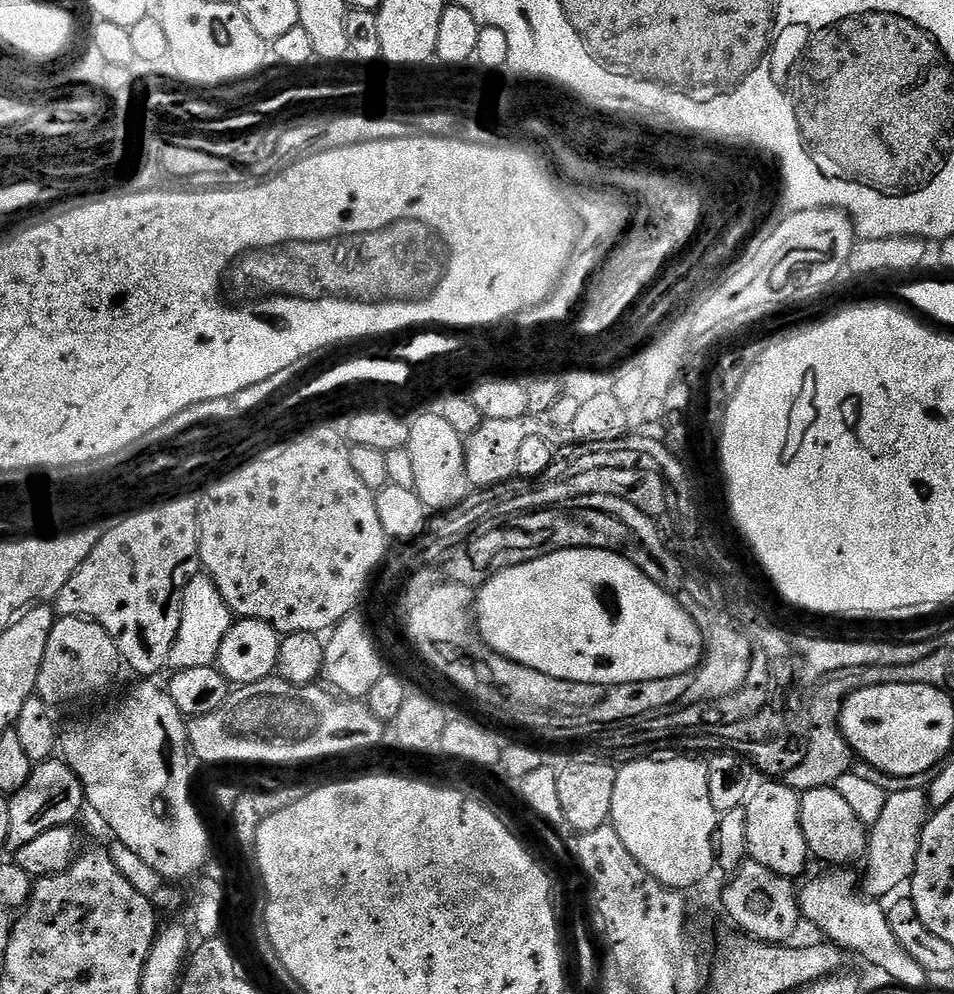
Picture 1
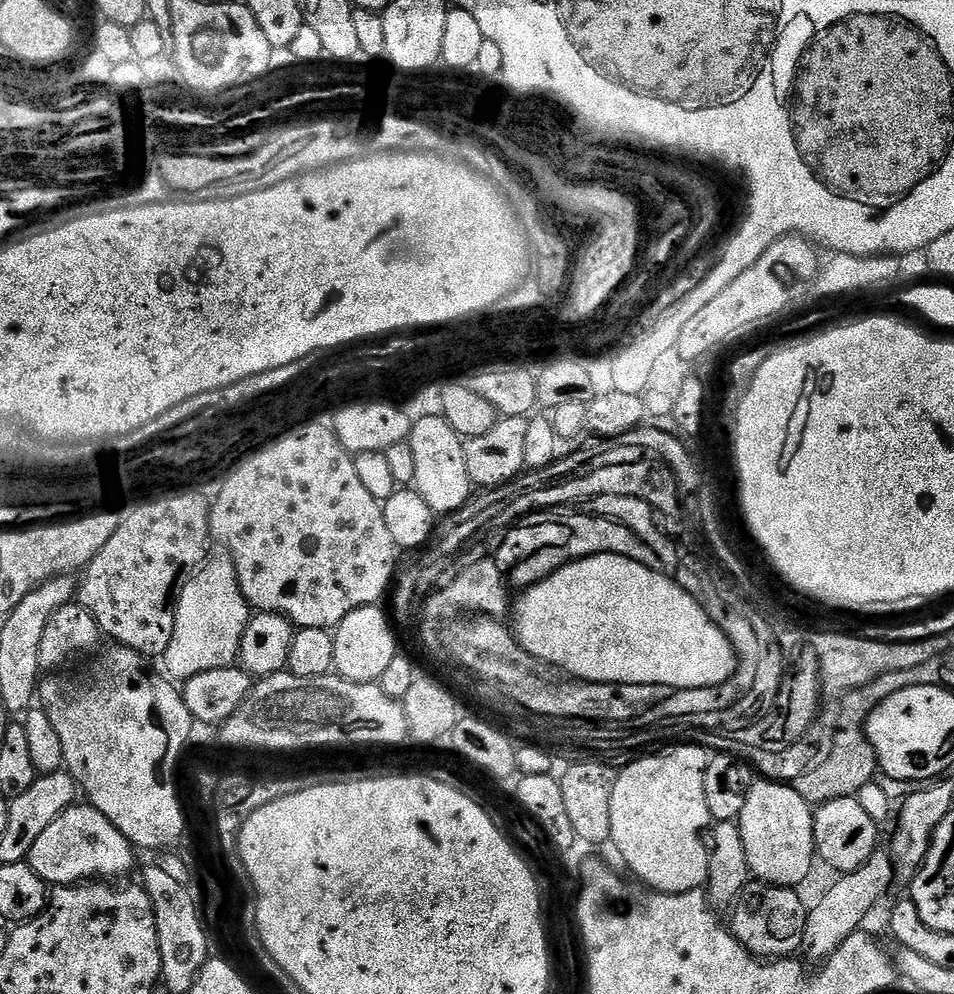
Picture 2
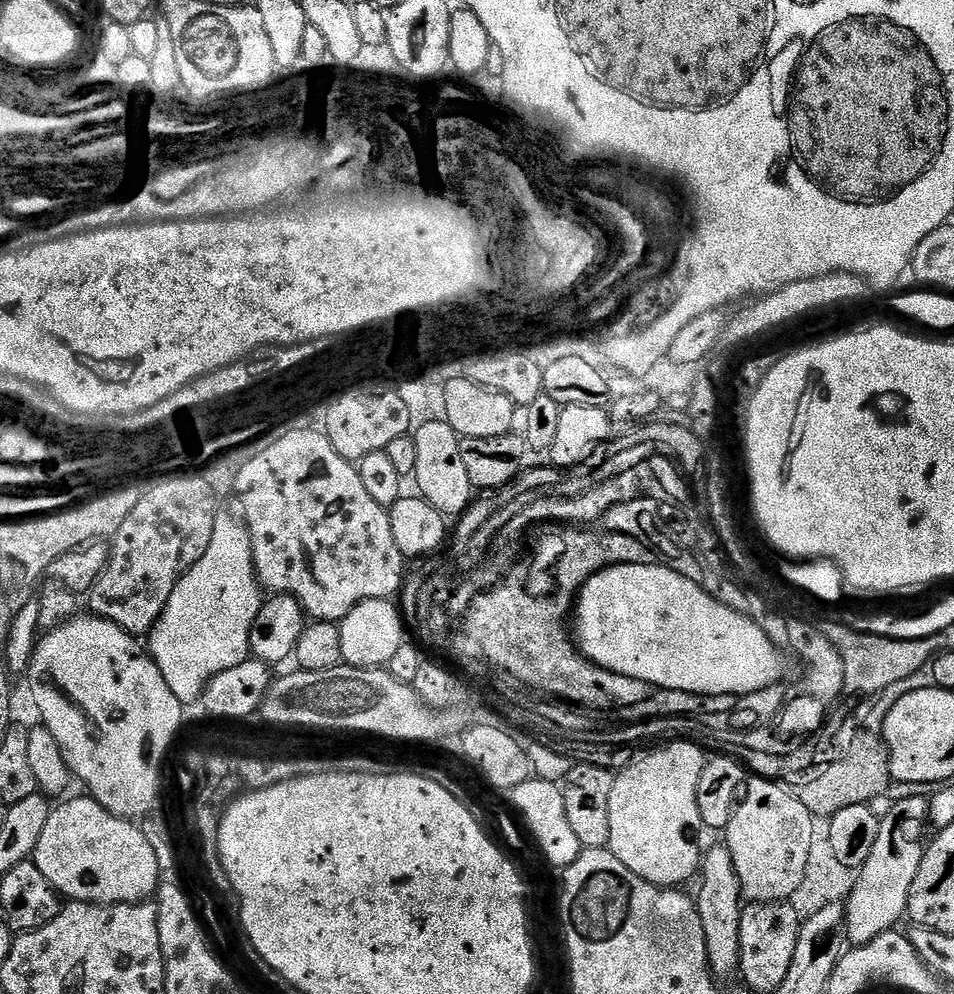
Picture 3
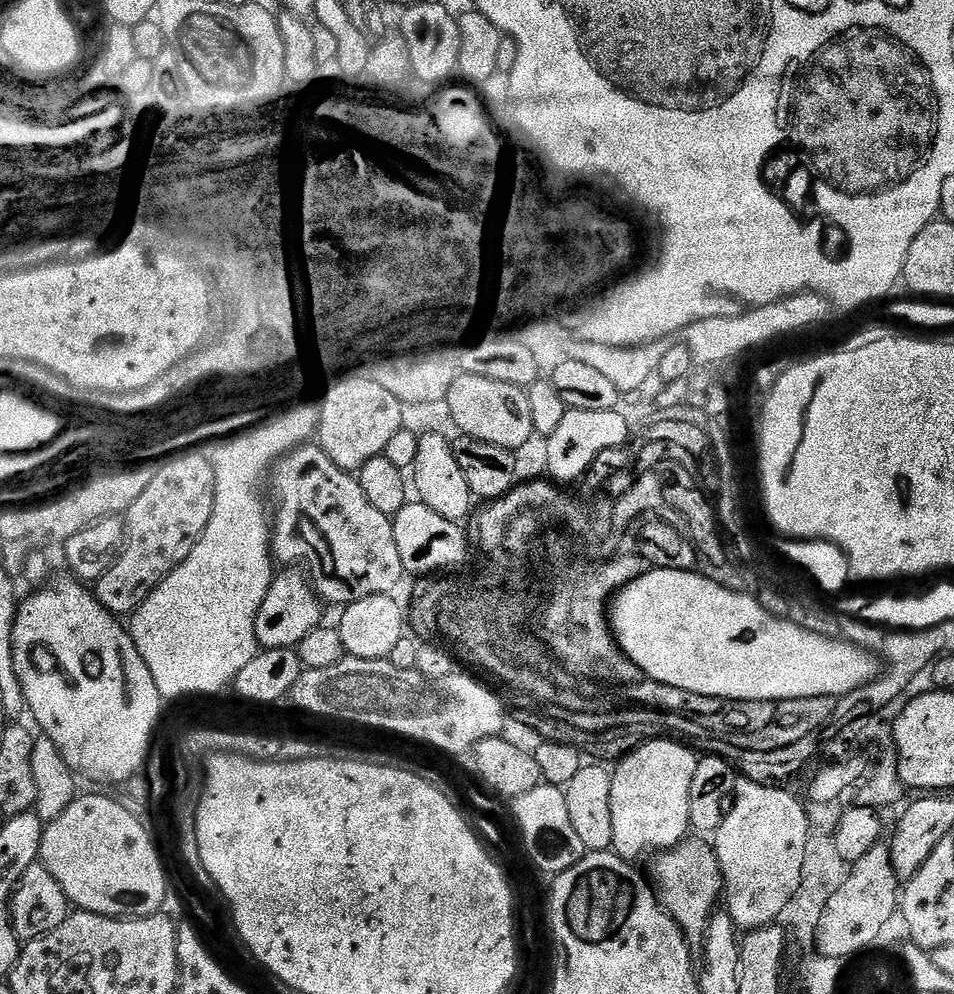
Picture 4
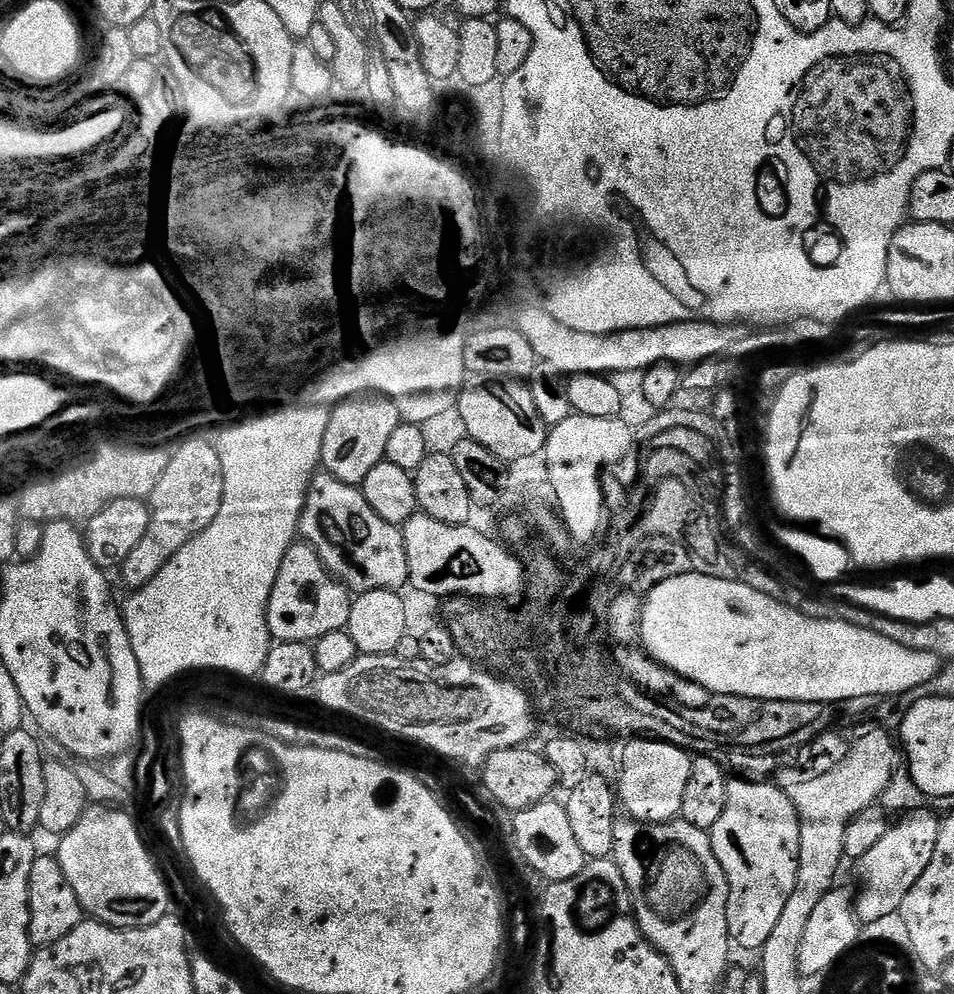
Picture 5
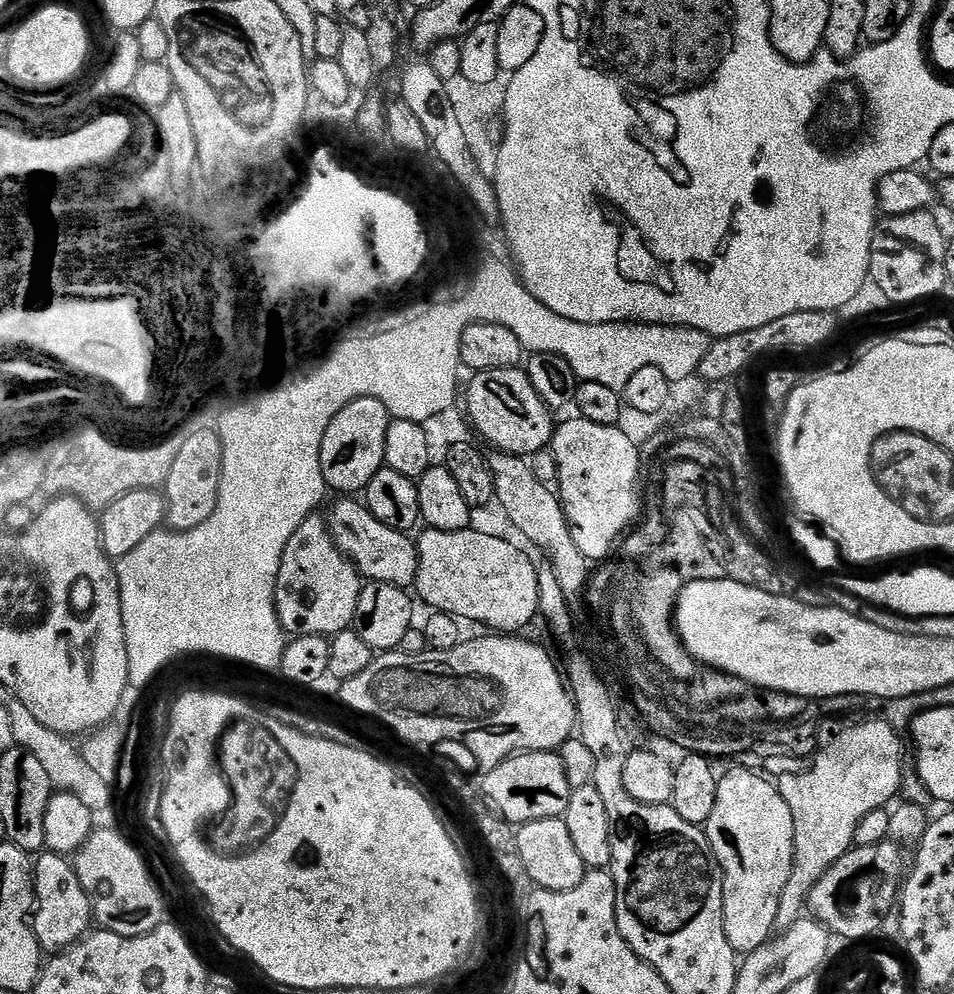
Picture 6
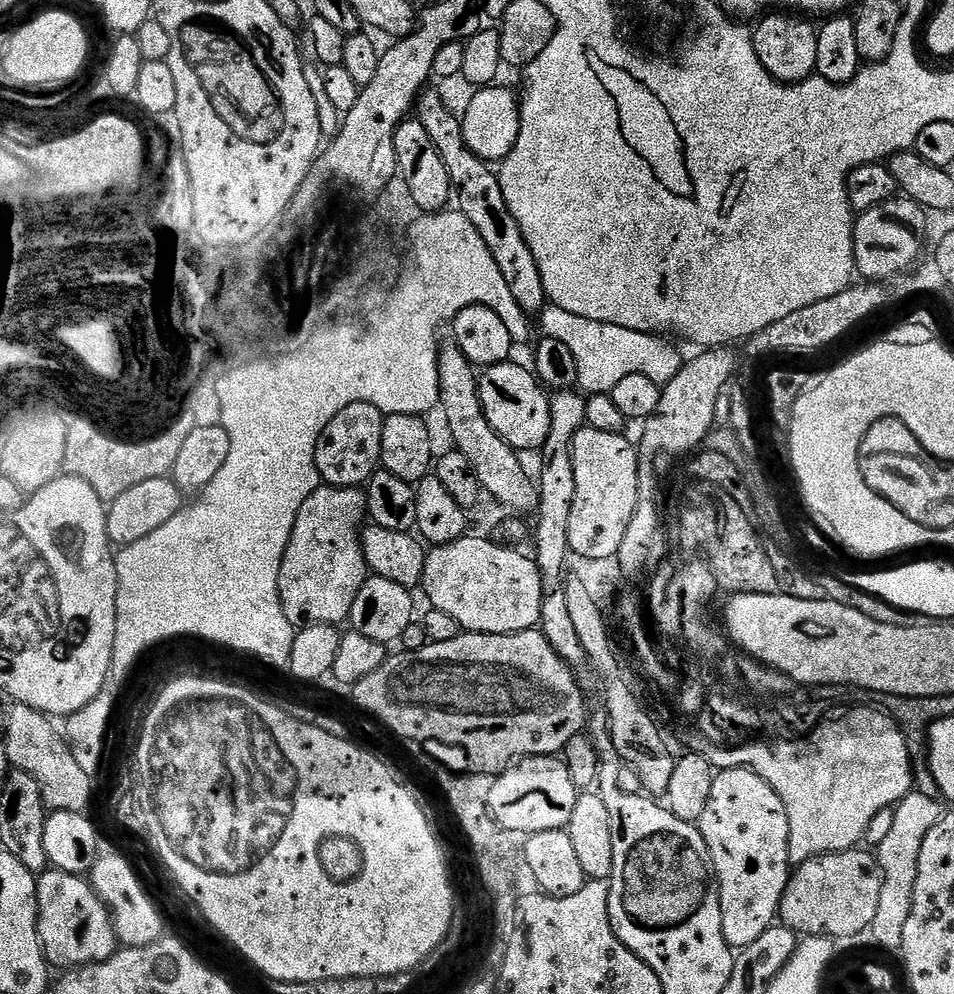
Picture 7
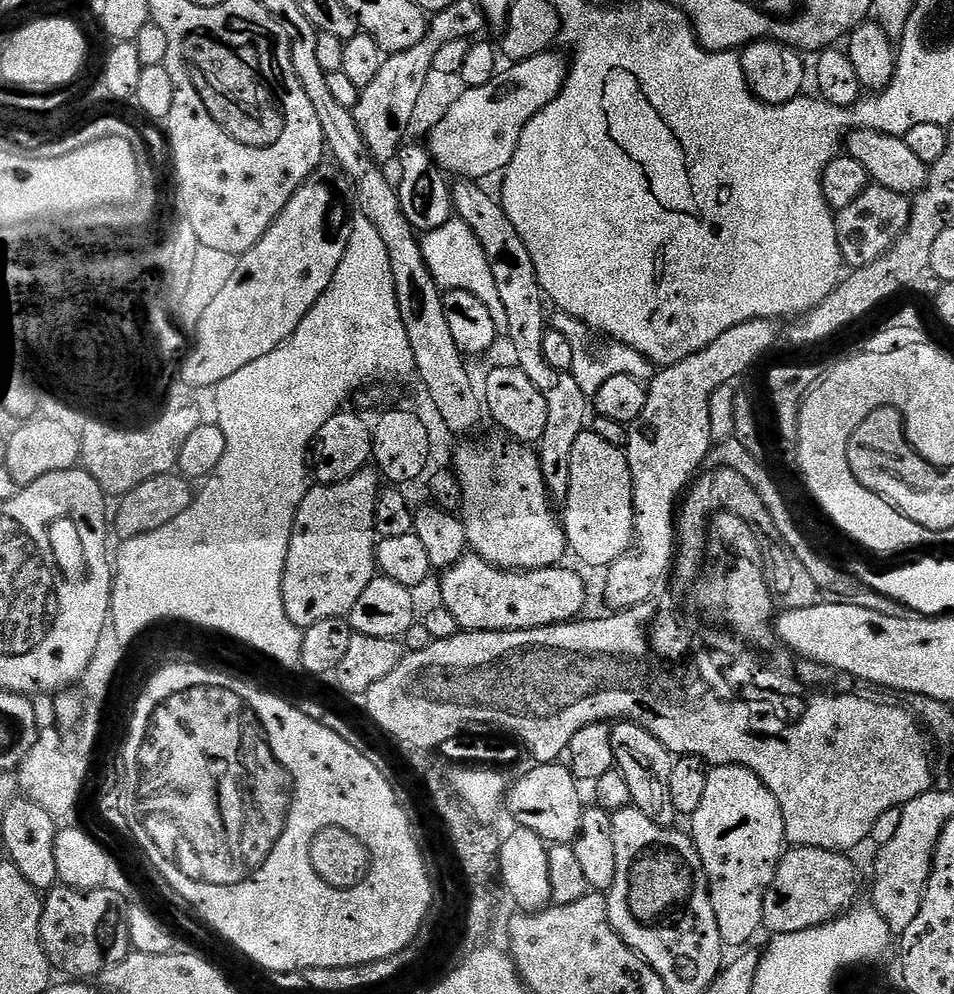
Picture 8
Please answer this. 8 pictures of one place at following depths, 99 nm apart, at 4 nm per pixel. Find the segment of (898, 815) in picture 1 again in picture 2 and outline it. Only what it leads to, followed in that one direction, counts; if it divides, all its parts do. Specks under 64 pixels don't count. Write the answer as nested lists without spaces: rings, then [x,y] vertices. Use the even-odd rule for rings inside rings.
[[[884,850],[876,851],[862,866],[858,866],[858,870],[843,873],[823,901],[808,910],[802,945],[803,959],[815,962],[829,960],[838,946],[846,942],[846,938],[861,931],[863,924],[860,923],[871,914],[872,907],[883,898],[891,884],[894,884],[894,865],[891,855]]]

